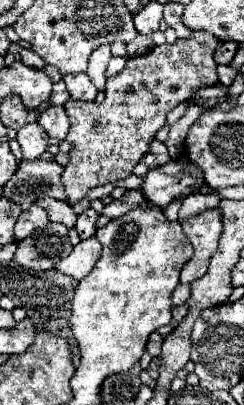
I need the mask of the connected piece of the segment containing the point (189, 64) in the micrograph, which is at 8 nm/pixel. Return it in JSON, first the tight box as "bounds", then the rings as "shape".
{"bounds":[62,32,220,206],"shape":[[[194,32],[188,40],[176,40],[168,47],[155,46],[146,56],[128,58],[124,70],[108,78],[104,102],[68,100],[64,104],[70,118],[66,140],[74,146],[70,164],[64,168],[62,184],[66,188],[66,204],[74,206],[86,198],[88,190],[124,180],[146,154],[150,140],[164,126],[166,112],[176,108],[194,88],[204,88],[218,82],[214,52],[220,40],[210,32]]]}

